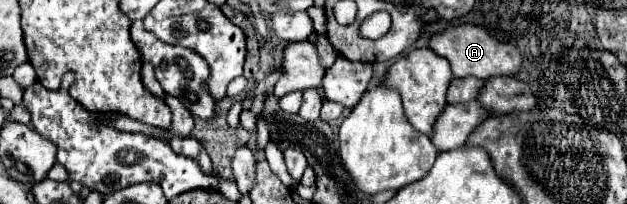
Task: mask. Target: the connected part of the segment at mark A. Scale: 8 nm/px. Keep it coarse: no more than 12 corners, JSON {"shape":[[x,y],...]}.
{"shape":[[475,25],[449,27],[429,47],[455,77],[517,75],[513,43]]}

